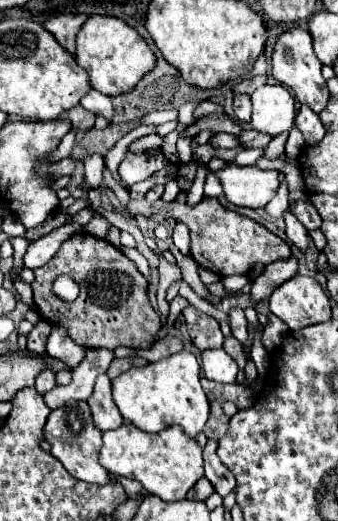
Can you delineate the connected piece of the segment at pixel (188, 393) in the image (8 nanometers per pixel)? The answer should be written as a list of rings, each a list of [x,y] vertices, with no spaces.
[[[179,351],[145,367],[131,367],[119,379],[111,381],[113,401],[125,419],[147,433],[179,425],[189,437],[197,437],[209,419],[209,403],[201,389],[201,371],[193,353]]]

